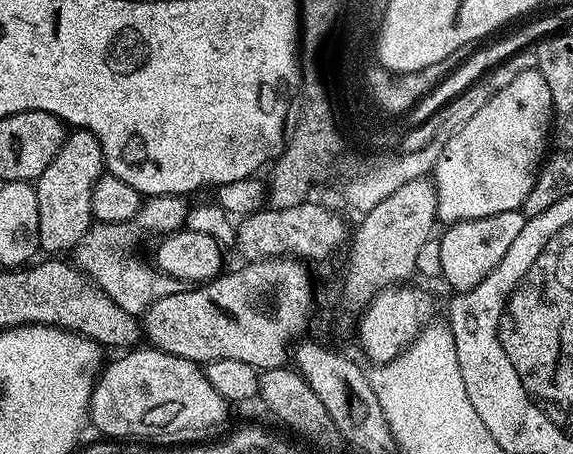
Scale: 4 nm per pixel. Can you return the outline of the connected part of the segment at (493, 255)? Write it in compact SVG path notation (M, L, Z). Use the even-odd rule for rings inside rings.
M512 210L499 212L495 216L452 223L437 246L437 262L441 265L441 274L454 286L452 289L460 292L479 285L497 267L499 260L503 260L507 248L511 248L511 240L523 232L525 219L520 210Z

